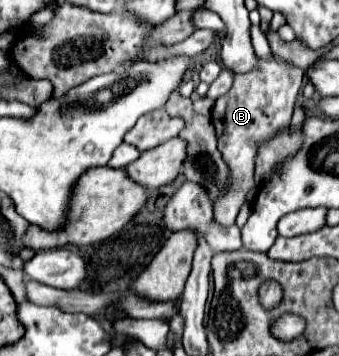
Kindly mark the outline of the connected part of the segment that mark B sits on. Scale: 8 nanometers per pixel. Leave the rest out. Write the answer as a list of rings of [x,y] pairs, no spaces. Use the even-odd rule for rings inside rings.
[[[260,59],[258,69],[254,73],[236,75],[232,89],[216,99],[216,105],[212,109],[212,123],[216,127],[218,151],[222,153],[222,159],[226,161],[230,173],[226,189],[214,201],[216,225],[220,227],[236,225],[240,207],[248,203],[248,193],[256,187],[254,157],[258,153],[258,145],[266,143],[266,139],[270,141],[274,135],[278,135],[290,125],[292,109],[300,93],[302,81],[304,81],[304,73],[300,69],[280,63],[278,59],[270,59],[270,61]]]

